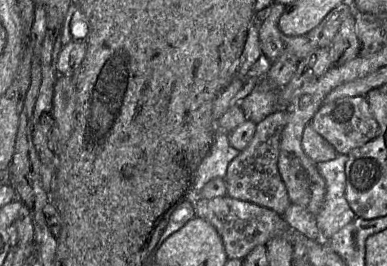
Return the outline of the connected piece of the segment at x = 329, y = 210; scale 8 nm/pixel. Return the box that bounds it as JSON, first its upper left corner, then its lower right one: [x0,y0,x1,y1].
[316,154,356,240]

